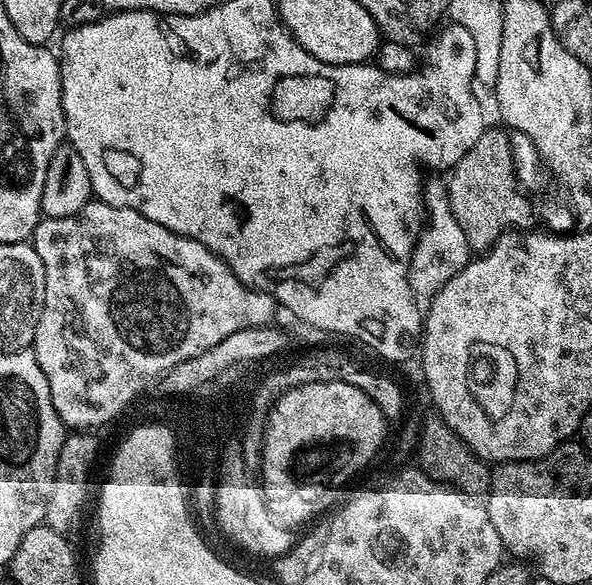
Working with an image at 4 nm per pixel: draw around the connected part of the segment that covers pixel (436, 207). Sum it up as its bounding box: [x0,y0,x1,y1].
[408,176,472,300]

